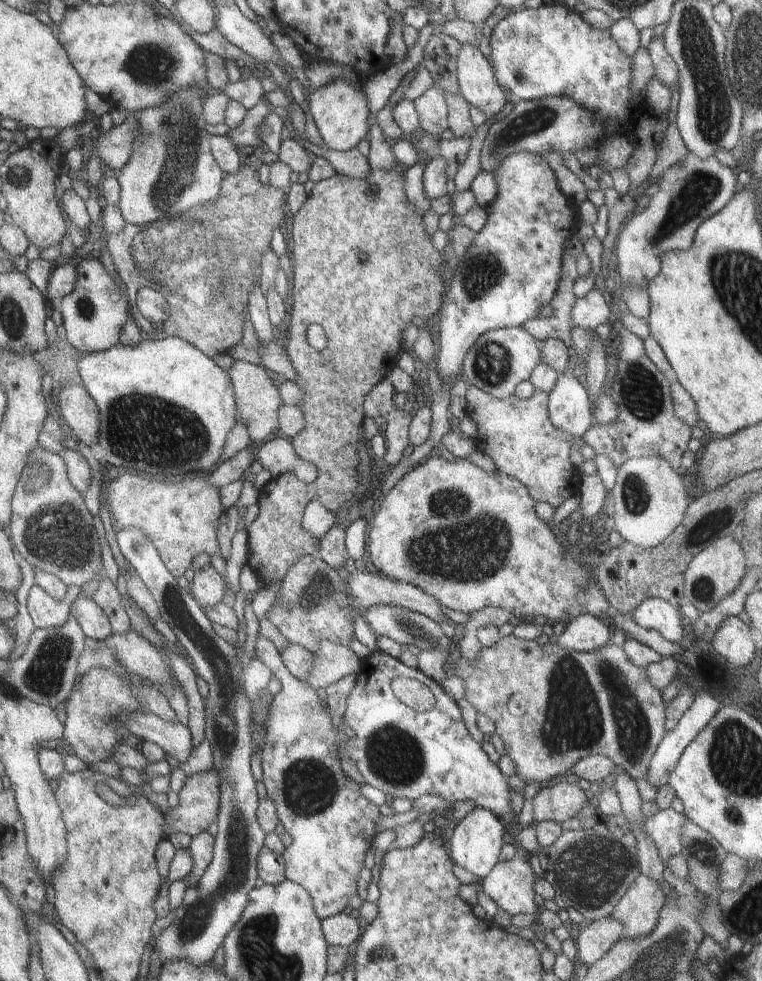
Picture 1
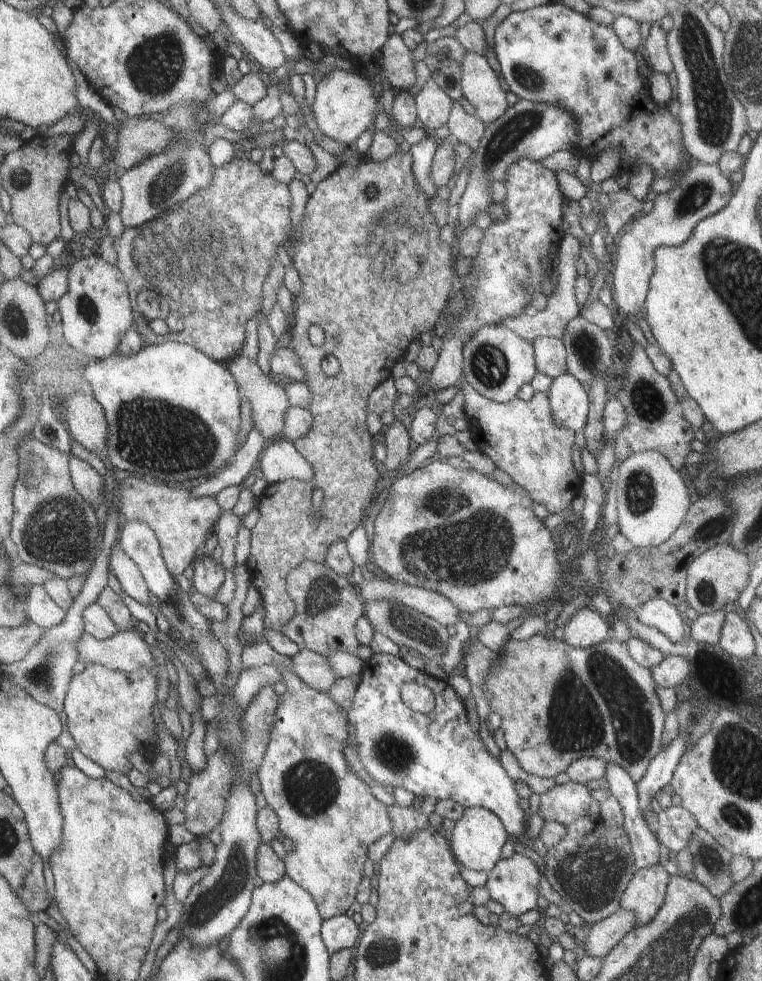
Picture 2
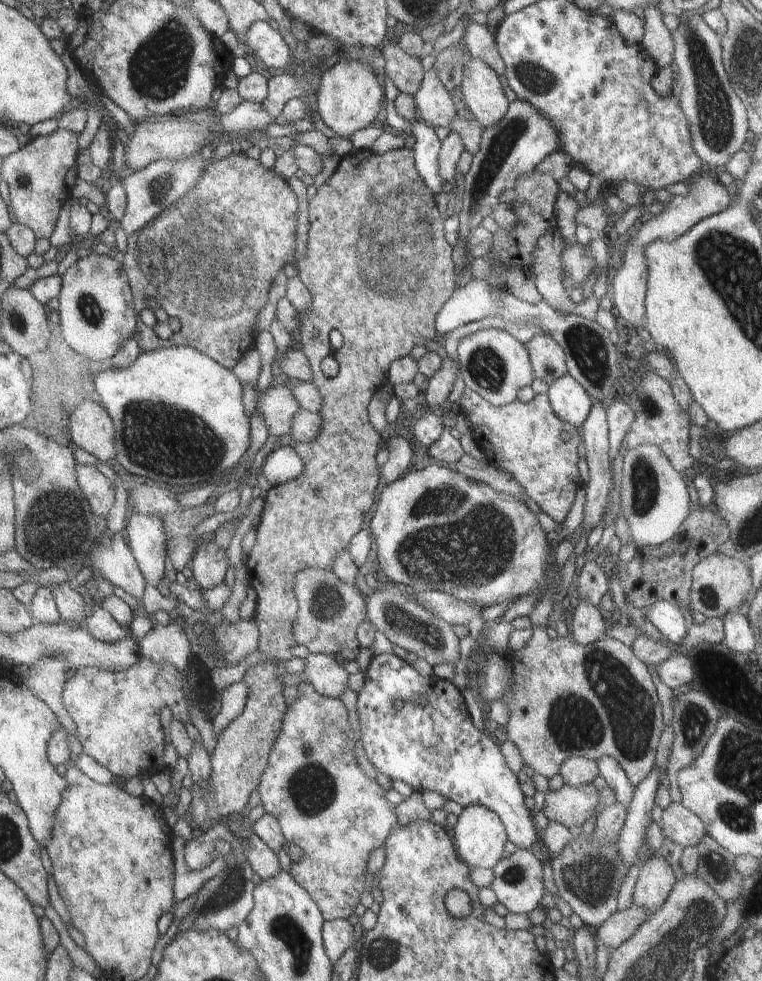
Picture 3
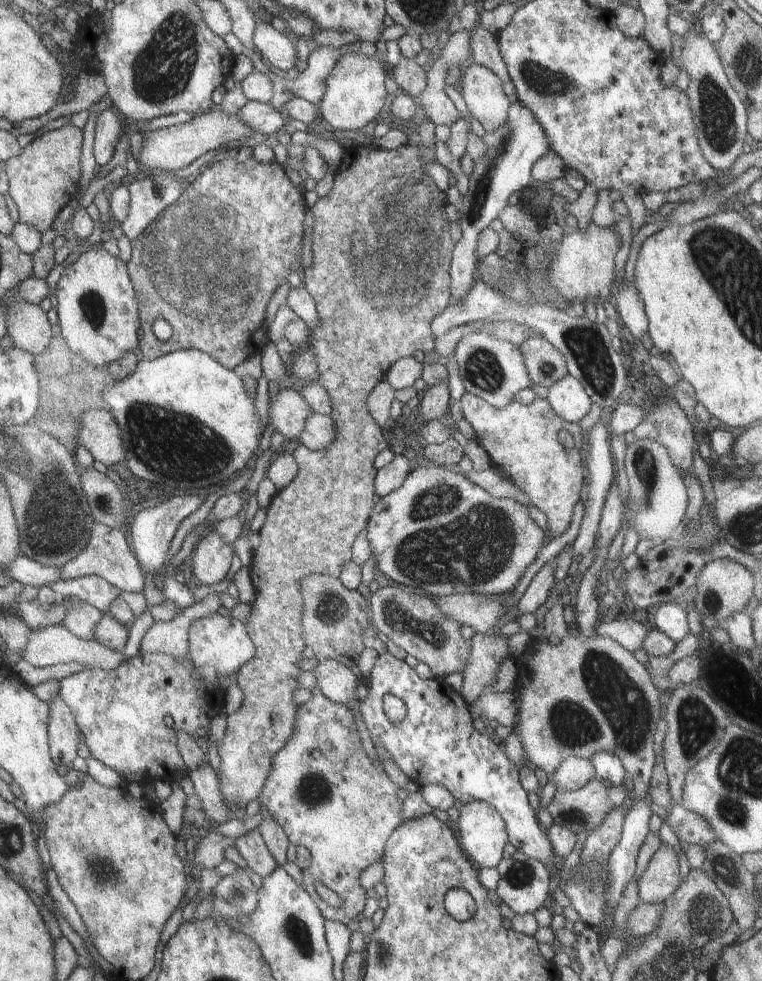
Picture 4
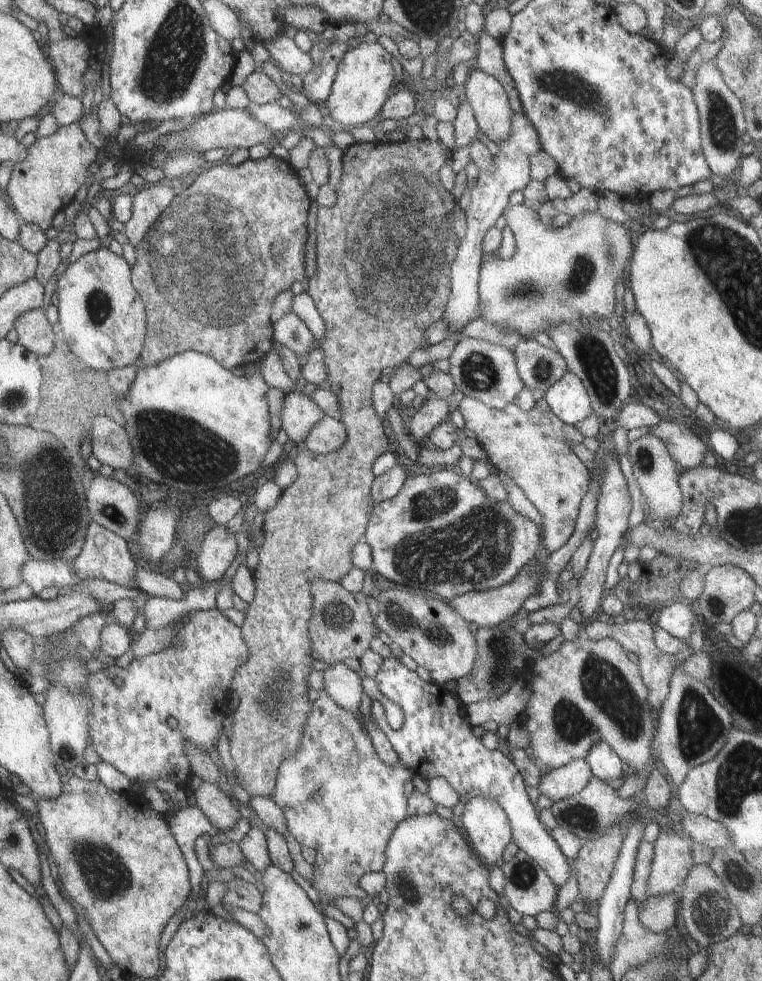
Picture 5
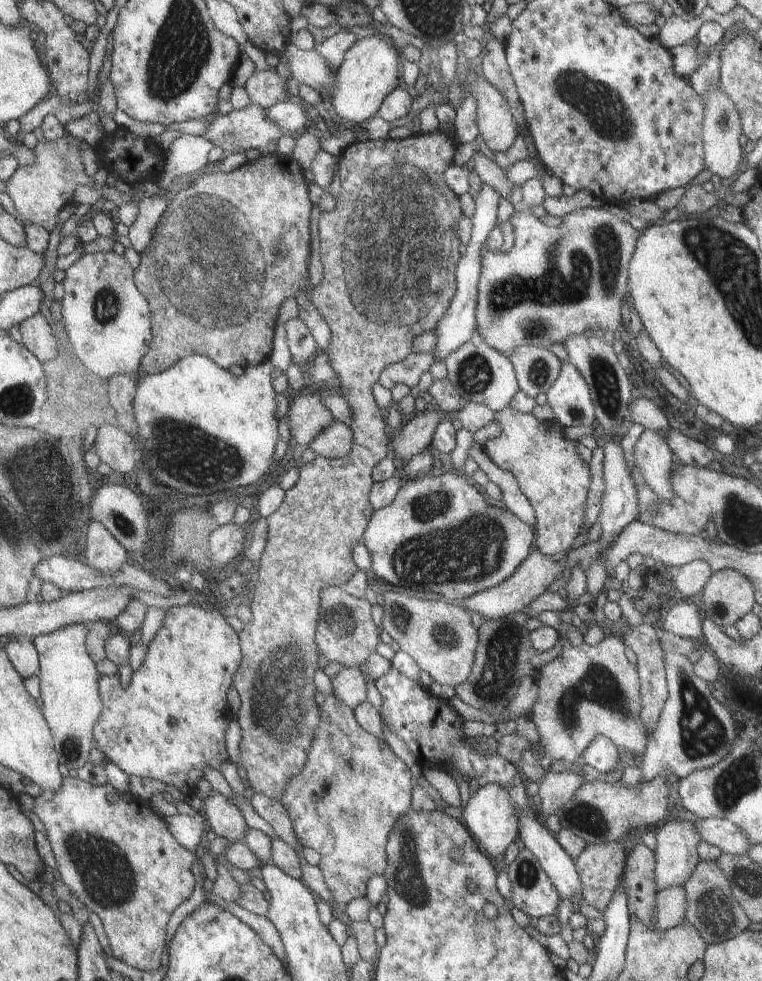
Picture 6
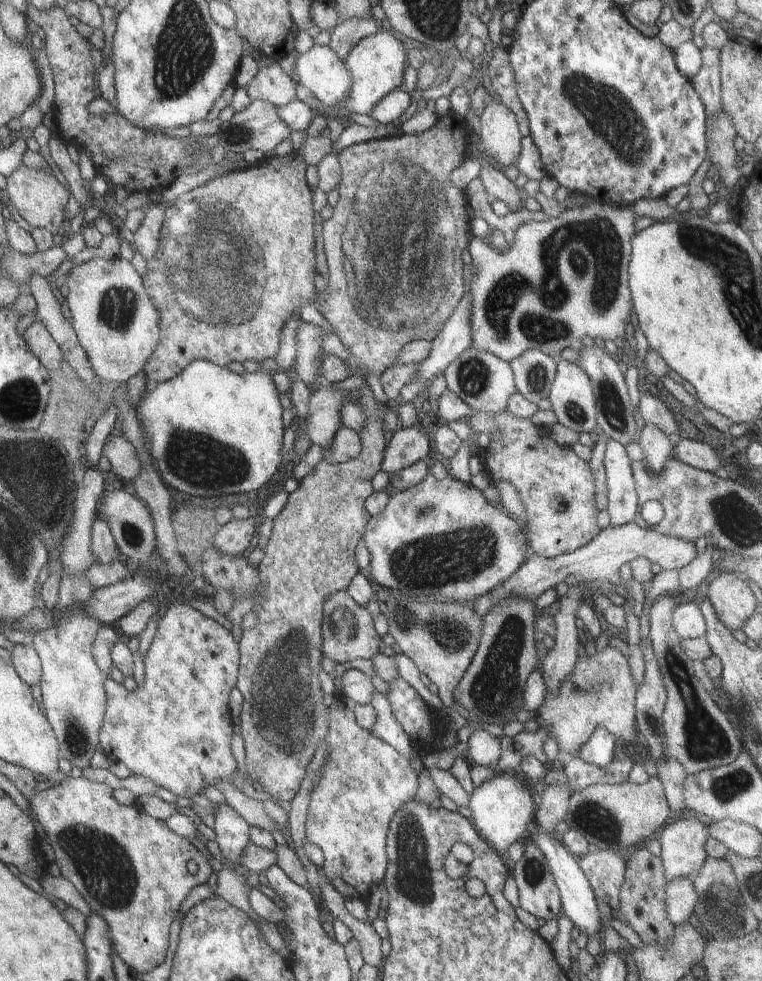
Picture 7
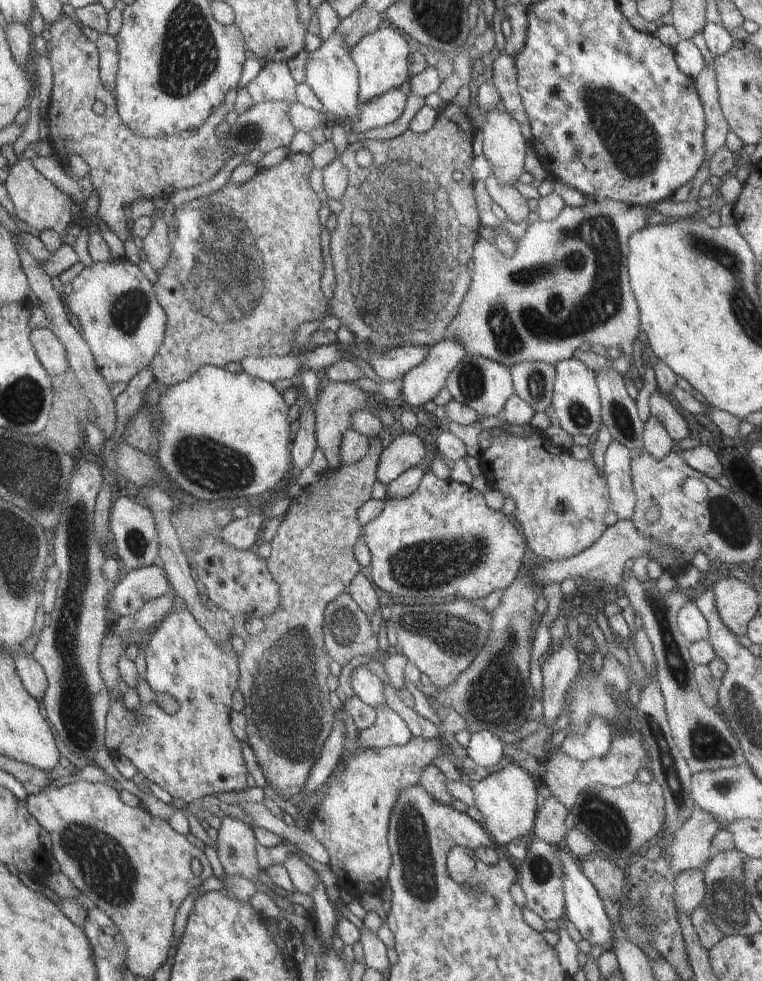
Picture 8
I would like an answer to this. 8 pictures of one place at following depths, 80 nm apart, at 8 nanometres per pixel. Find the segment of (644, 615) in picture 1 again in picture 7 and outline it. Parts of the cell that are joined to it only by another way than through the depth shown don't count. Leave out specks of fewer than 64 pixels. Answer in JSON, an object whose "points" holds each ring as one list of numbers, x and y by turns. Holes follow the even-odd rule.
{"points":[[683,598,674,609,671,623,682,640,704,637,707,633,706,623,700,609,686,598]]}

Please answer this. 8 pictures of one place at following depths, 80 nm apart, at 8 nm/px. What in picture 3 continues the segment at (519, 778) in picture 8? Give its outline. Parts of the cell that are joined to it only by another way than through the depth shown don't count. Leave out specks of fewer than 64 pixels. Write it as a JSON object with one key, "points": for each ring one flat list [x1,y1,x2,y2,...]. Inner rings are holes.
{"points":[[470,805,457,816,454,846,457,855,470,867,493,869,503,857,507,834,498,815,484,805]]}

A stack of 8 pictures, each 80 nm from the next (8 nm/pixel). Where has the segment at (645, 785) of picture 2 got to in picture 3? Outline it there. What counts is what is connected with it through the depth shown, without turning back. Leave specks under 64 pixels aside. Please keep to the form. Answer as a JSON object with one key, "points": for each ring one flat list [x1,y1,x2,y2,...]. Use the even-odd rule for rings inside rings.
{"points":[[659,768,652,769,635,788,631,803,628,805,624,826,615,844,621,863,626,868,638,862,639,849,643,846,647,828,652,822,651,812,655,805,661,773,663,771]]}

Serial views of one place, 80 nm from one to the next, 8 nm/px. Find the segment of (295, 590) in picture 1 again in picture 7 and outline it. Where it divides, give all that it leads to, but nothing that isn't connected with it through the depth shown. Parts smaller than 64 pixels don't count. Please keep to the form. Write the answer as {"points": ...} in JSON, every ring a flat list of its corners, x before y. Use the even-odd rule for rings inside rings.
{"points":[[347,591,335,592,323,604,321,633,323,634,322,652,324,656,337,664,352,662,358,658,372,660,373,656,382,650,381,638,374,629,374,621,365,608,358,606]]}

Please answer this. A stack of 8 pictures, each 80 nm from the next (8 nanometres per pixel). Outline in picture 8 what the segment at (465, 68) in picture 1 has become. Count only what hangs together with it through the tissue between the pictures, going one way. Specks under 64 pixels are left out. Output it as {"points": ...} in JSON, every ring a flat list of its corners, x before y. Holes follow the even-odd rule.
{"points":[[498,110,486,112,484,126,483,155,492,165,493,174,501,185,515,187,524,170,527,146,518,122,508,113]]}

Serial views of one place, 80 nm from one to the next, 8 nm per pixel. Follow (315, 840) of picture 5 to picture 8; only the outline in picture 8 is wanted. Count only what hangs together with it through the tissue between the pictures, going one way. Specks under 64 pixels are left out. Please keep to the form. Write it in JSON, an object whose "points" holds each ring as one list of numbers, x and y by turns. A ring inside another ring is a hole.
{"points":[[342,709,335,710,341,716,345,726,345,751,344,755,332,776,327,780,328,792,320,808,313,810,307,816,310,830,313,835,324,845,329,854,329,867,337,877,337,886,350,895,358,898,366,894,380,895,387,885,387,878,392,866,391,850,387,841,389,818,392,814,398,795,408,786,418,785,424,768,432,763,432,759,443,749,440,738,431,740,412,737,401,747,382,747,379,749,366,749,359,744,359,730,352,717]]}

